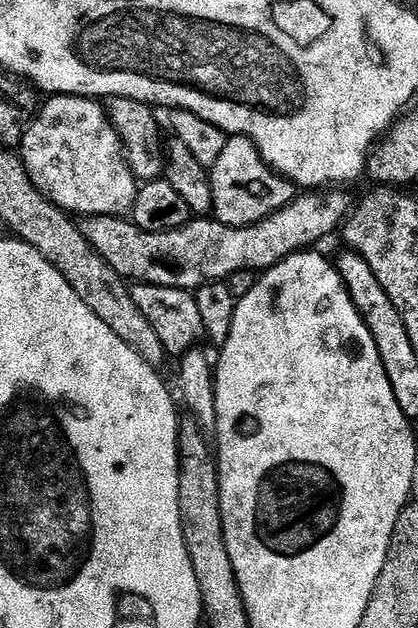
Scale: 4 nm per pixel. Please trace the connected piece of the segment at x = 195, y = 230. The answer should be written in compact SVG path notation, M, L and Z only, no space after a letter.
M312 193L312 219L288 219L288 223L278 223L277 212L260 223L248 227L228 226L215 217L196 217L184 224L178 231L146 233L138 229L131 218L119 215L90 215L79 220L78 226L84 238L105 260L122 275L125 280L136 283L153 283L163 287L177 287L183 291L195 292L205 285L225 282L234 273L252 270L263 273L274 265L299 251L309 250L323 241L316 237L316 207L320 205L322 194Z

